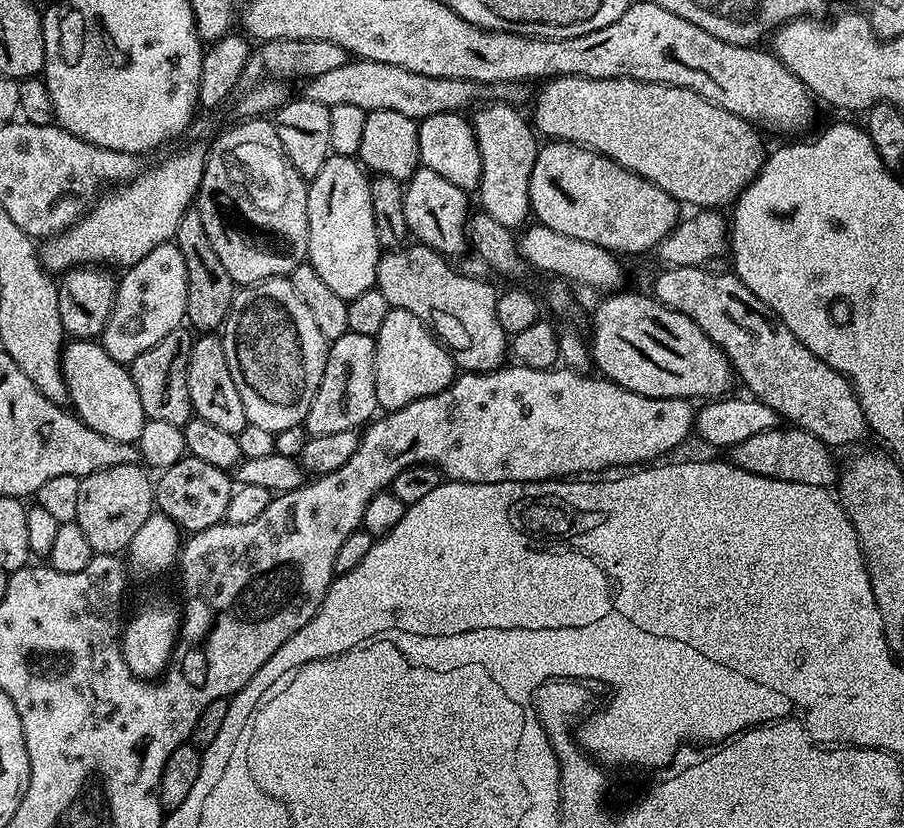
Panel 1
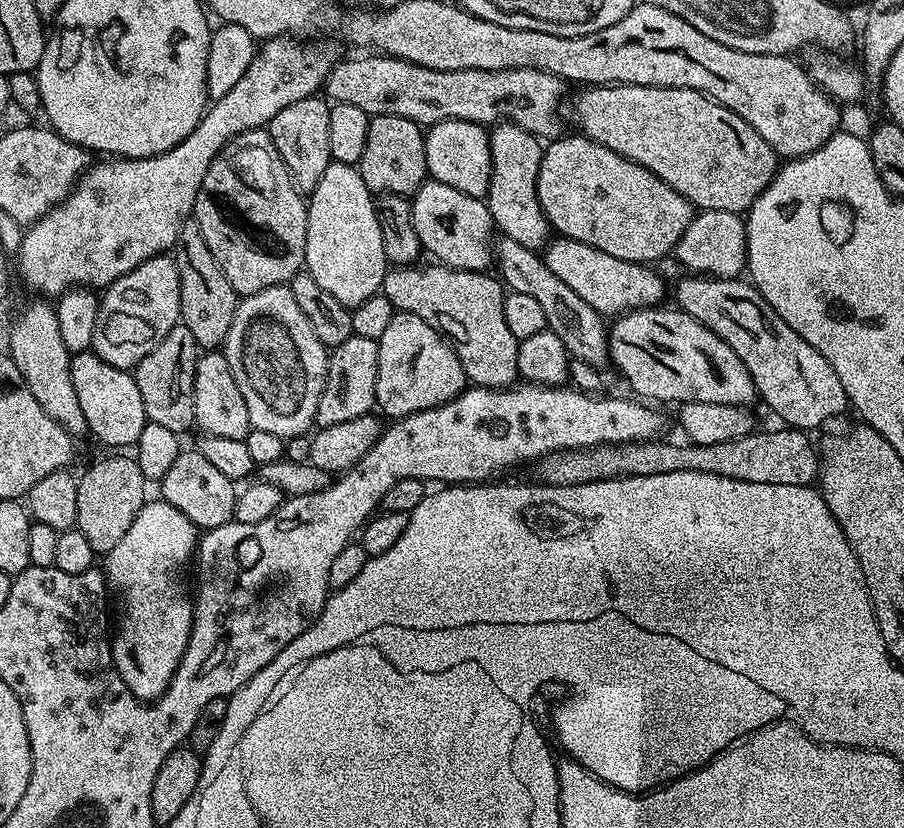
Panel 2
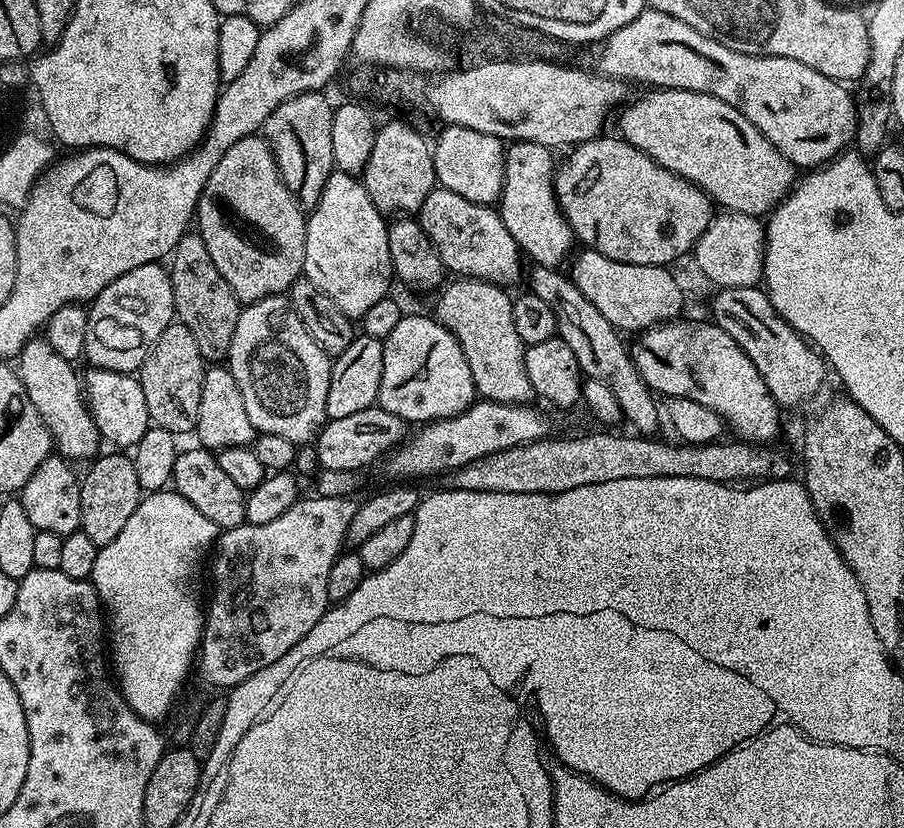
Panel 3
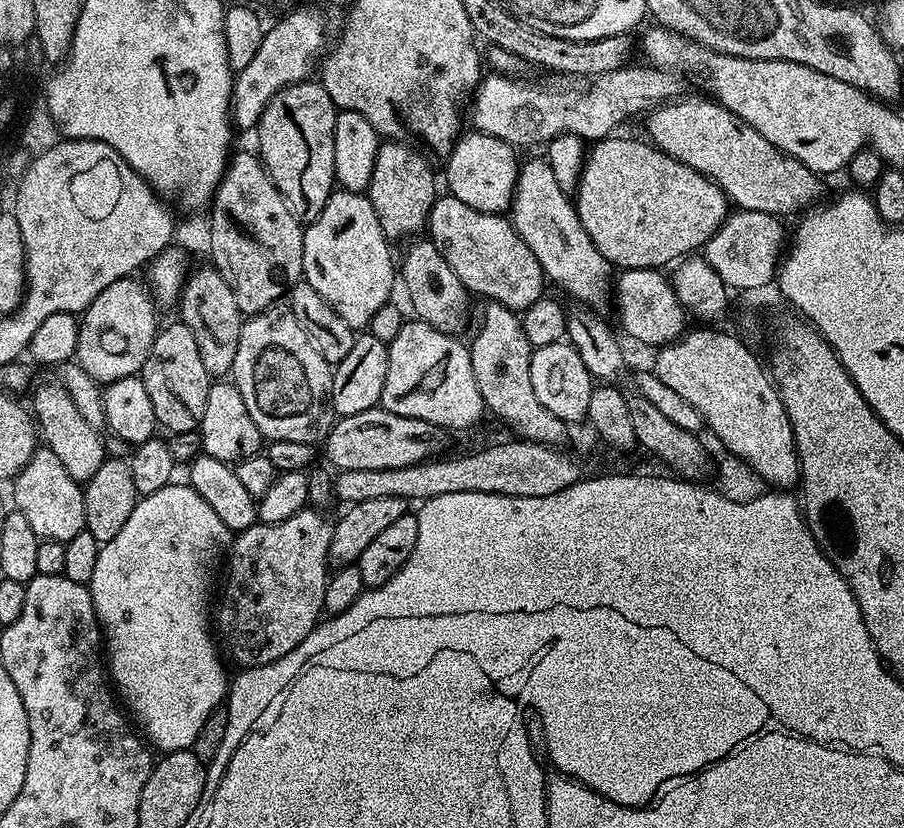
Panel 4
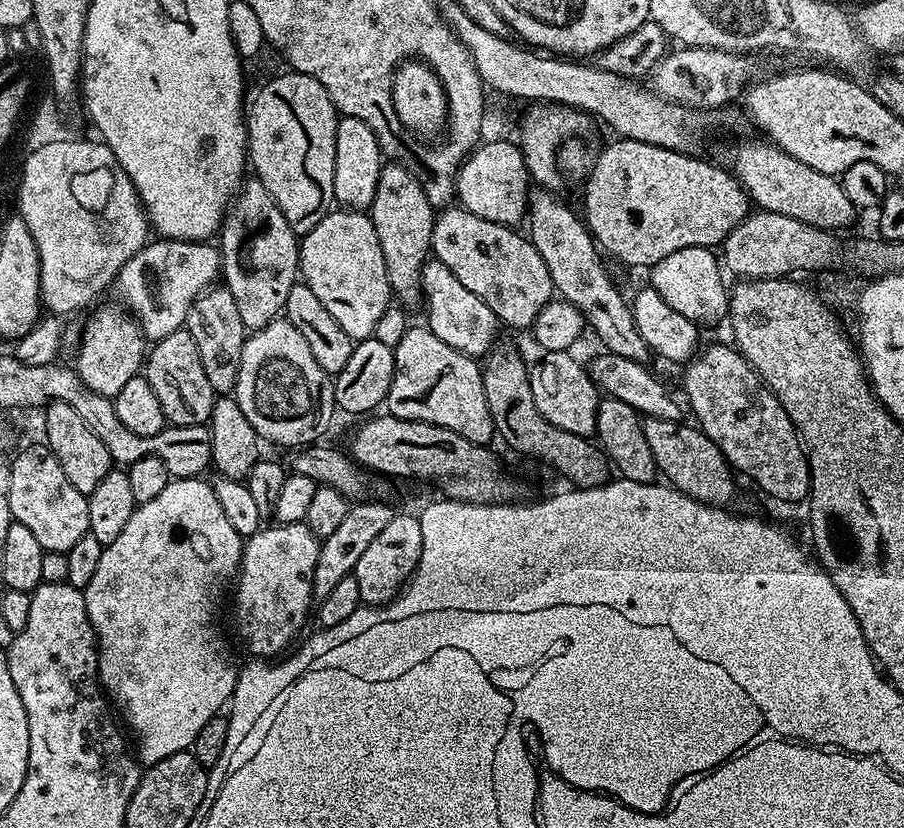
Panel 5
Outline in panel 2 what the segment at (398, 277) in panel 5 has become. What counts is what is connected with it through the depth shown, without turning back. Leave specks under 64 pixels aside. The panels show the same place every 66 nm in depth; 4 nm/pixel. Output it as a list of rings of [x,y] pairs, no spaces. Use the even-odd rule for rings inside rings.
[[[374,116],[368,121],[366,150],[362,150],[359,170],[362,182],[374,194],[411,197],[429,179],[424,149],[425,129],[410,122],[410,118]]]

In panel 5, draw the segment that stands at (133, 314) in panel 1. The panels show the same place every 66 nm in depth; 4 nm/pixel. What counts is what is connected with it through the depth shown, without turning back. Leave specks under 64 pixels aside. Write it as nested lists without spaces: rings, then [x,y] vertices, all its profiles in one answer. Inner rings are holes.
[[[115,307],[100,308],[89,318],[84,332],[82,328],[82,339],[78,344],[80,353],[77,354],[76,361],[74,361],[76,372],[82,378],[84,385],[98,394],[113,398],[118,394],[118,390],[122,390],[122,386],[126,386],[126,382],[130,382],[130,378],[134,378],[141,371],[146,359],[146,337],[140,331],[140,325],[123,307]]]

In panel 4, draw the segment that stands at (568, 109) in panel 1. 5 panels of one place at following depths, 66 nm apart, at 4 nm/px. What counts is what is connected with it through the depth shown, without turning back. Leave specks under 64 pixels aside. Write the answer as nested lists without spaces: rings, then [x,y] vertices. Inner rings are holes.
[[[696,96],[690,97],[689,100],[684,99],[677,98],[671,102],[665,102],[653,107],[647,113],[647,116],[649,115],[647,139],[662,149],[666,155],[698,170],[698,174],[710,178],[728,195],[729,201],[737,209],[745,212],[758,210],[762,214],[787,218],[791,212],[803,213],[805,209],[819,201],[816,199],[823,194],[824,184],[817,173],[810,171],[794,157],[778,150],[770,142],[766,142],[766,138],[762,138],[762,134],[758,134],[754,126],[742,122],[742,118],[734,115],[729,108],[723,108],[715,99],[699,100]]]

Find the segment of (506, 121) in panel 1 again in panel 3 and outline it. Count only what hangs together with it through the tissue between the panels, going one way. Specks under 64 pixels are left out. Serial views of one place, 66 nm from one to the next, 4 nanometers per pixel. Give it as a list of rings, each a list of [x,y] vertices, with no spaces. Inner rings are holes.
[[[513,140],[505,147],[504,181],[498,211],[502,222],[506,222],[506,230],[510,230],[510,238],[514,238],[514,242],[527,259],[529,256],[533,260],[533,265],[559,269],[560,263],[564,259],[567,261],[573,251],[574,237],[556,202],[552,156],[553,149],[538,146],[538,142]]]

